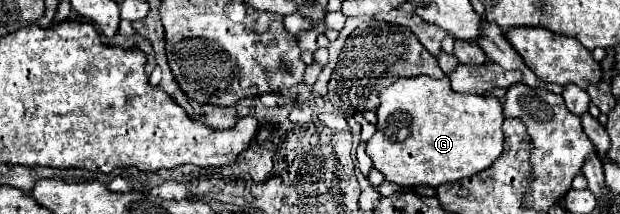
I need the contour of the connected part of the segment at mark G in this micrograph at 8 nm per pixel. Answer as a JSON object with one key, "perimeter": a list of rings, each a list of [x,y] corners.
{"perimeter":[[[418,75],[410,79],[398,79],[380,93],[380,107],[376,111],[376,133],[368,141],[366,153],[370,155],[374,167],[384,175],[384,179],[400,187],[430,185],[438,187],[444,183],[458,181],[462,177],[472,177],[486,167],[490,167],[502,153],[504,133],[502,133],[502,103],[498,97],[482,97],[472,93],[458,93],[450,87],[450,79],[434,79],[428,75]]]}

